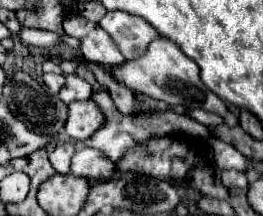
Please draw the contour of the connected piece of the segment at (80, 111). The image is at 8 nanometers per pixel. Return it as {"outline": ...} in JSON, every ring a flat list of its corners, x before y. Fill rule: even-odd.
{"outline":[[91,100,69,104,69,118,65,122,65,132,69,136,87,140,101,124,103,124,103,114]]}

